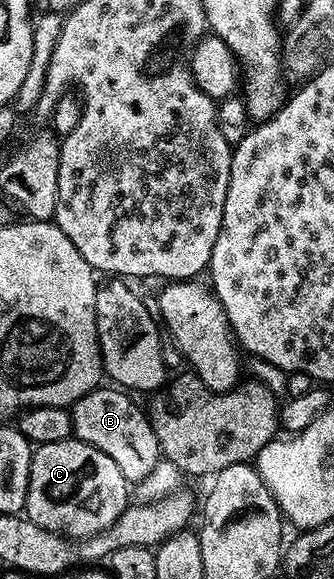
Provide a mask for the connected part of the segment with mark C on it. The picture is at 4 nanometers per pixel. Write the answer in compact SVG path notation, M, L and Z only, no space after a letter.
M72 438L61 442L40 444L31 453L25 515L27 519L45 530L81 541L93 534L101 534L106 528L113 526L113 522L117 522L120 514L129 507L127 488L129 488L129 481L125 478L125 474L121 474L117 462L113 462L109 454L101 454L101 450L89 446L84 440Z

